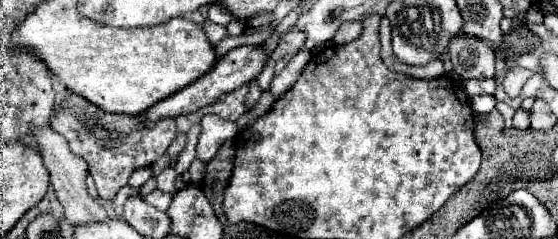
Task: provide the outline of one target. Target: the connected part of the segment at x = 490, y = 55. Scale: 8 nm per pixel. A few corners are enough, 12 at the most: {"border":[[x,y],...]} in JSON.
{"border":[[456,35],[448,45],[462,79],[494,77],[494,51]]}

